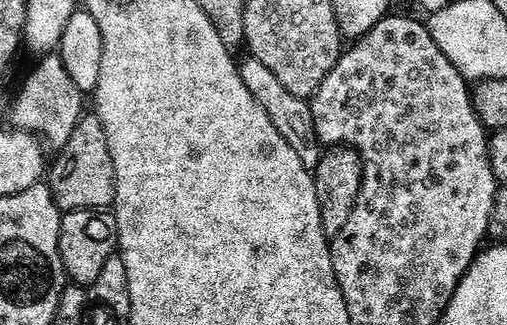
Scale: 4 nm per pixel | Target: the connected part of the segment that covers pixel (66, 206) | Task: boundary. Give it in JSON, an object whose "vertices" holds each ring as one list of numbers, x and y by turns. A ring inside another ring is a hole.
{"vertices":[[94,113,84,114,80,119,77,129,73,129,73,134,69,136,69,141,65,141,63,147,58,148,59,156,53,159,49,167,49,186,51,195,55,198,55,204,59,210,66,213,68,211,98,211,111,209,115,206,115,170,113,169,113,157,109,153,109,141,105,137,105,125,101,125,99,116]]}

